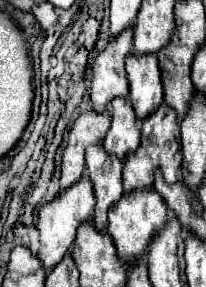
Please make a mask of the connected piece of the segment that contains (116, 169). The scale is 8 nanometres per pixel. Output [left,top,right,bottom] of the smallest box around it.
[86,146,122,232]

